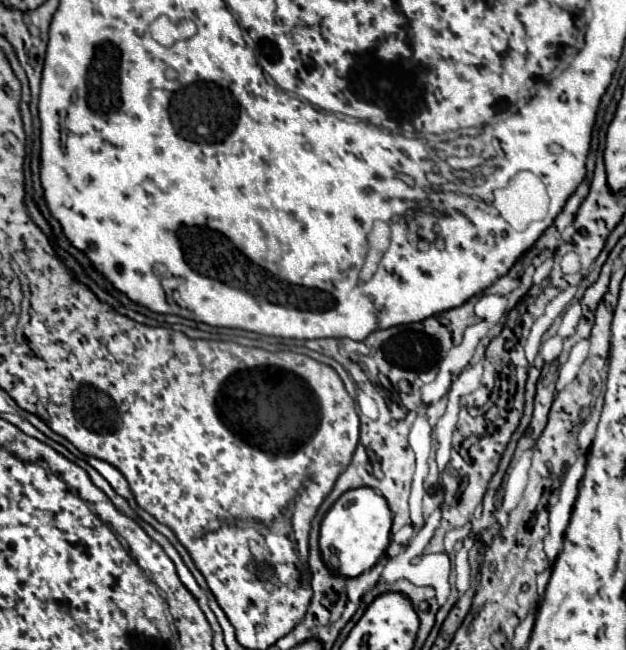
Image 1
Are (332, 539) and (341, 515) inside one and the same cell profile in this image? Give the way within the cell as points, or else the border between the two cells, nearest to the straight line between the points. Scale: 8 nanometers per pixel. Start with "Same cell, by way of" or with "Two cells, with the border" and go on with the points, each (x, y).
Same cell, by way of (332, 527)

